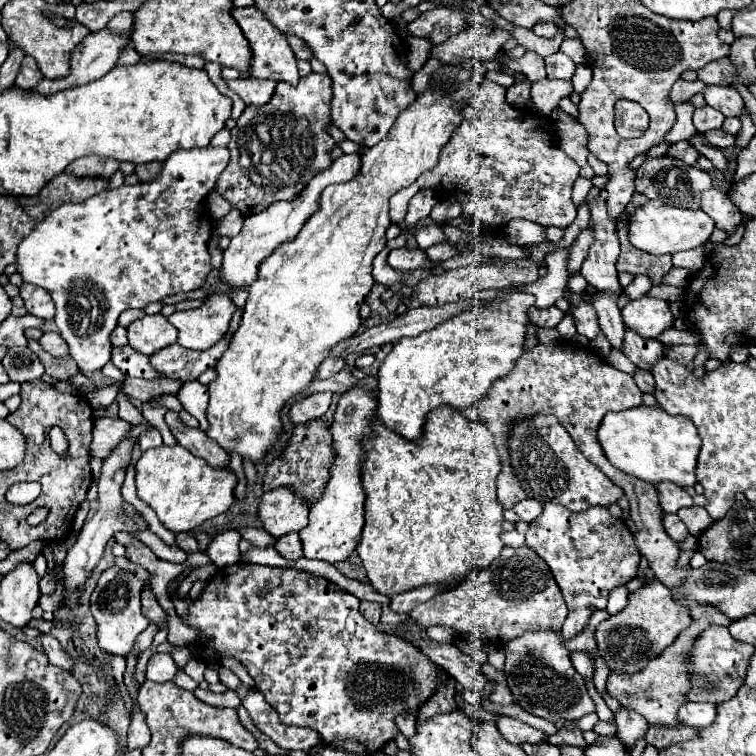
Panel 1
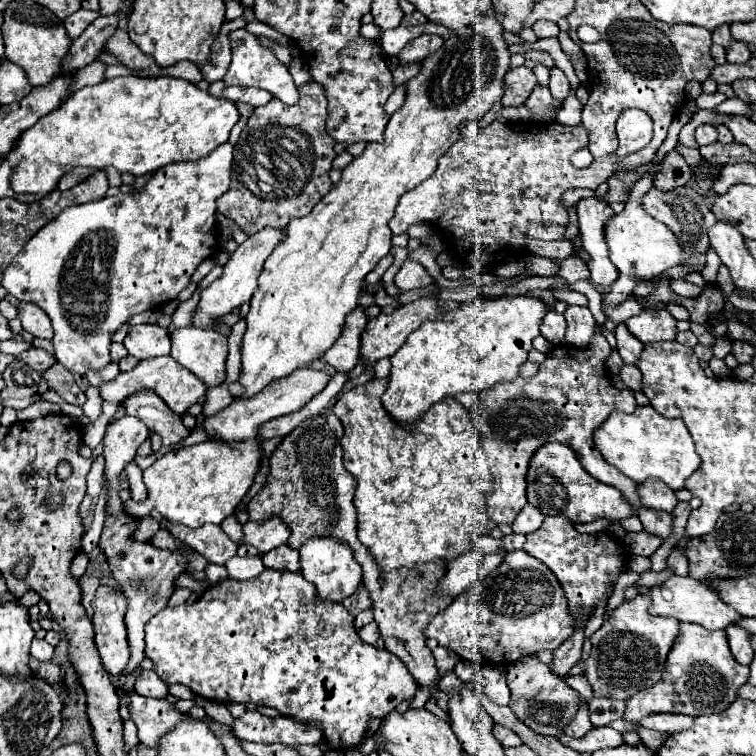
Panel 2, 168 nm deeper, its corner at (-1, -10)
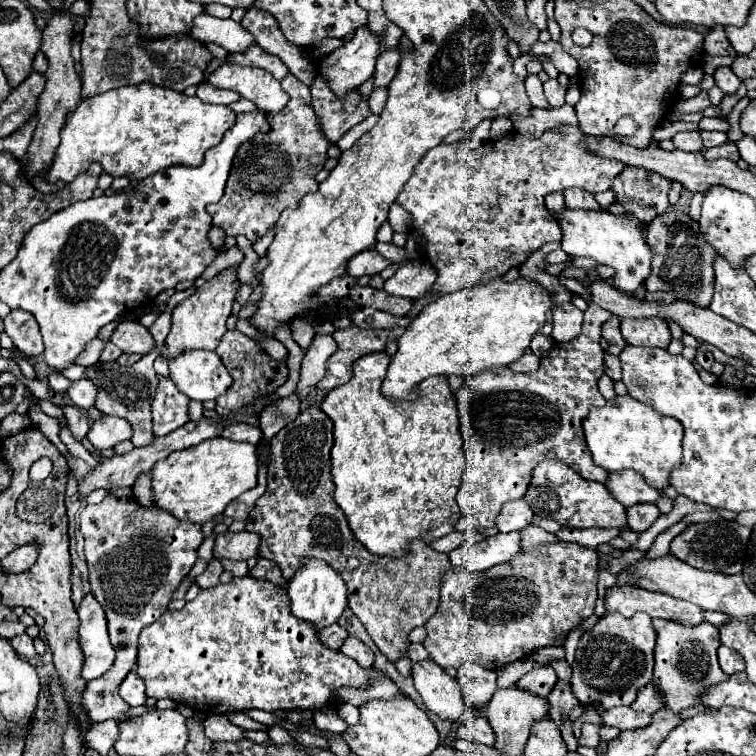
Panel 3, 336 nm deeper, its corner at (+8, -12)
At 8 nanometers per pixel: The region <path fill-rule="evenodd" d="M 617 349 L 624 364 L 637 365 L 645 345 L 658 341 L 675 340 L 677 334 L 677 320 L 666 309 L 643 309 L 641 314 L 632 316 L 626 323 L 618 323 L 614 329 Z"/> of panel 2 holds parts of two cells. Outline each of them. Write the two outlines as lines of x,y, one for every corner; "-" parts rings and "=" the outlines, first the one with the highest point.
643,309
641,314
632,316
625,325
630,334
645,345
675,340
677,334
677,320
666,309
=
618,323
613,333
616,335
617,349
624,364
637,365
645,348
645,344
630,334
625,323

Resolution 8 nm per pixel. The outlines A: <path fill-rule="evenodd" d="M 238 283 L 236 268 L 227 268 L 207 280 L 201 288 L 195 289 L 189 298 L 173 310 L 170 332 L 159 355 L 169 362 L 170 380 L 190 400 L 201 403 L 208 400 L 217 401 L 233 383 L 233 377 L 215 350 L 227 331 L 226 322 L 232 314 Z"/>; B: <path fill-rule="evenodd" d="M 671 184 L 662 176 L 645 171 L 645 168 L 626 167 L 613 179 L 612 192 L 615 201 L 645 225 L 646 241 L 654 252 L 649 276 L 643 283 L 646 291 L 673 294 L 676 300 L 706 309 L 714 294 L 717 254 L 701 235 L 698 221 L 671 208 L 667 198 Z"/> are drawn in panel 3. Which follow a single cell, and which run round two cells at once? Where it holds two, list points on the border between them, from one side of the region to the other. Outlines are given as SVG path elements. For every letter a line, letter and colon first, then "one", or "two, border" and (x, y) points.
A: two, border (214, 351), (188, 351), (169, 363)
B: two, border (671, 208), (658, 215), (645, 226)

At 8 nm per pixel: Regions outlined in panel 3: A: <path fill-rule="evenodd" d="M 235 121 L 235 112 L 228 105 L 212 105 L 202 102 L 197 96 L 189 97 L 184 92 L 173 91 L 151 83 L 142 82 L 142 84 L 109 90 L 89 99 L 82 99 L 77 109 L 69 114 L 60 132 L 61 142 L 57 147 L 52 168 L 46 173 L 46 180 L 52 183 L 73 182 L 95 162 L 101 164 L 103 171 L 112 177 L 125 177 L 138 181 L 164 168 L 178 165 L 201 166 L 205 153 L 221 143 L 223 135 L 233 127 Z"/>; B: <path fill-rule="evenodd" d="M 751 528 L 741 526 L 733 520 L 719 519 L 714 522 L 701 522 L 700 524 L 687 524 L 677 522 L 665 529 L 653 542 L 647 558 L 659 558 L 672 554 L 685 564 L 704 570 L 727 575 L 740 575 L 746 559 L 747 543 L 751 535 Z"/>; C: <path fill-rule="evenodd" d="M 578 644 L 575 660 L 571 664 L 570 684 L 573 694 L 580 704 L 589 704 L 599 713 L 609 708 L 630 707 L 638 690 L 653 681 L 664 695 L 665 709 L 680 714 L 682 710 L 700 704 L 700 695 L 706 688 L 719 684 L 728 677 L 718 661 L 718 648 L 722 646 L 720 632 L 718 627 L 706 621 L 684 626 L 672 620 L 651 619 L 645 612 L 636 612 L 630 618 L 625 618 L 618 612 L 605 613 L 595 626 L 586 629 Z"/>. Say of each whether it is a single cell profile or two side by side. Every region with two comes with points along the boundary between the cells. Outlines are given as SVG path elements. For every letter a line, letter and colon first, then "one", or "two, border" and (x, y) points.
A: one
B: two, border (688, 525), (670, 542), (670, 552)
C: two, border (652, 619), (652, 628), (655, 631), (652, 680)

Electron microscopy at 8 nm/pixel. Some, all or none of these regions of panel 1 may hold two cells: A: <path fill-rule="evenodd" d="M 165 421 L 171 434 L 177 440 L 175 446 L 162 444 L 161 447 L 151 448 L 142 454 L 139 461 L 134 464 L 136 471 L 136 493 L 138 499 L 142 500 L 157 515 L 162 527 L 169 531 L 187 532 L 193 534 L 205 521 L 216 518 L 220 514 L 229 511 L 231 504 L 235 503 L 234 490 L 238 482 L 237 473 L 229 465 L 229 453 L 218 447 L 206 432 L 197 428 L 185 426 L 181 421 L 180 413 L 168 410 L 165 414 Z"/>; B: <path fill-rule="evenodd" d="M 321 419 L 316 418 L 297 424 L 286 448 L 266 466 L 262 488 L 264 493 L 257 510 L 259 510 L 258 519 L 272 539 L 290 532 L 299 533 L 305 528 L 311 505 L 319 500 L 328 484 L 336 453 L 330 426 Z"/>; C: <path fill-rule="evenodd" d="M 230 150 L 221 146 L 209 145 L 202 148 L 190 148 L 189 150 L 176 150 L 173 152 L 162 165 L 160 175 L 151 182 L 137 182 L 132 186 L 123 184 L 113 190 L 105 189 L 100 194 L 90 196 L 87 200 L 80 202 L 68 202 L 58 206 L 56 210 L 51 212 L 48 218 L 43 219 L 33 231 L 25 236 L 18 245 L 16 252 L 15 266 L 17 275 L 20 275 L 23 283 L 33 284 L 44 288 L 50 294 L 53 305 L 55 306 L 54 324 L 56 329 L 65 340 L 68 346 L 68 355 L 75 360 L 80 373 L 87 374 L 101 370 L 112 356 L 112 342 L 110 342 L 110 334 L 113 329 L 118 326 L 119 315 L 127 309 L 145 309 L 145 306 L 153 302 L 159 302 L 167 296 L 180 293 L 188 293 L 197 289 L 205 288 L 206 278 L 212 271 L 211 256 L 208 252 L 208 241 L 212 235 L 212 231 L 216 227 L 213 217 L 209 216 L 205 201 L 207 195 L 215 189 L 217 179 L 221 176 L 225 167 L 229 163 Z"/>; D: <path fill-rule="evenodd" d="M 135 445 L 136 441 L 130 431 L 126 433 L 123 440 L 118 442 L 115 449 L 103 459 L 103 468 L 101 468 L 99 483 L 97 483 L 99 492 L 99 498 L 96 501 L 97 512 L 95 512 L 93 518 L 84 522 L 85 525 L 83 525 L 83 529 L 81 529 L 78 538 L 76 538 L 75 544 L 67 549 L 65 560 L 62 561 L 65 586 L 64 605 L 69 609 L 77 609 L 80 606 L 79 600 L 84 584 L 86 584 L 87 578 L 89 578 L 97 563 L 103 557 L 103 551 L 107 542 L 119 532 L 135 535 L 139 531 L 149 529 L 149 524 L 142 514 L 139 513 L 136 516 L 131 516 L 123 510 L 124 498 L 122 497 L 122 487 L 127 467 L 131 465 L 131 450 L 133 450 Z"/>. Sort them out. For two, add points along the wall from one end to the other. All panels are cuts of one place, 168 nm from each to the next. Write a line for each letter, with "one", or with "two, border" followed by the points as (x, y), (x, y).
A: two, border (177, 443), (204, 459), (211, 466), (227, 467)
B: two, border (264, 493), (276, 487), (285, 486), (298, 495), (309, 507)
C: one
D: one

